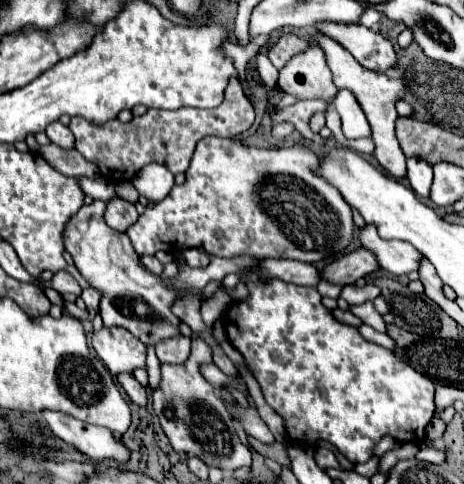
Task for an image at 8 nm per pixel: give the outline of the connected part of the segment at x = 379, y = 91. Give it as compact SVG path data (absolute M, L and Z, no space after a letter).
M314 31L312 33L312 39L314 43L324 51L326 55L326 61L328 61L328 67L334 75L334 85L338 89L348 89L356 101L360 103L370 127L372 127L372 139L376 143L376 159L378 163L396 179L404 179L406 177L406 157L398 145L398 139L394 135L394 123L398 119L398 113L396 113L396 103L400 99L404 99L404 93L406 93L406 85L402 79L390 79L388 75L384 73L376 73L376 71L368 71L364 67L358 65L358 61L332 37L324 35L324 33L318 33Z

